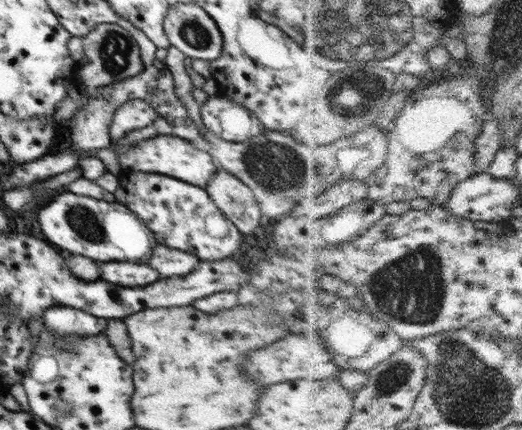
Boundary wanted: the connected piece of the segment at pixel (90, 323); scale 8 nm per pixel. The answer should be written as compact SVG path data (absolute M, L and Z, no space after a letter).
M53 305L42 314L45 330L55 335L86 337L103 333L107 319L99 318L83 310L63 305Z

